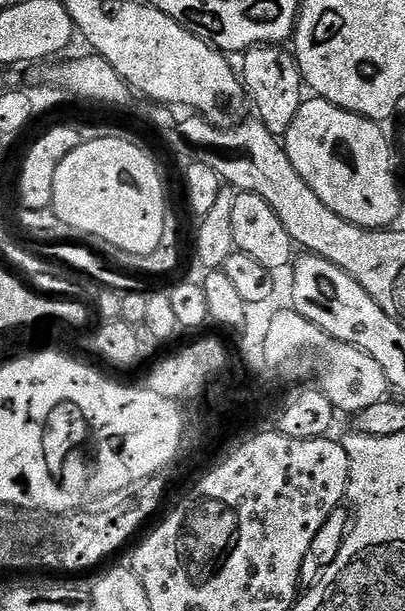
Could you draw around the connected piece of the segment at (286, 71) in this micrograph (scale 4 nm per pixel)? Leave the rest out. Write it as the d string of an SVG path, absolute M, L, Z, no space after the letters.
M257 45L241 57L241 80L246 100L255 104L254 116L263 124L265 131L280 139L286 138L289 127L293 127L293 119L297 119L297 111L305 100L305 86L299 73L299 64L285 50L278 45Z

